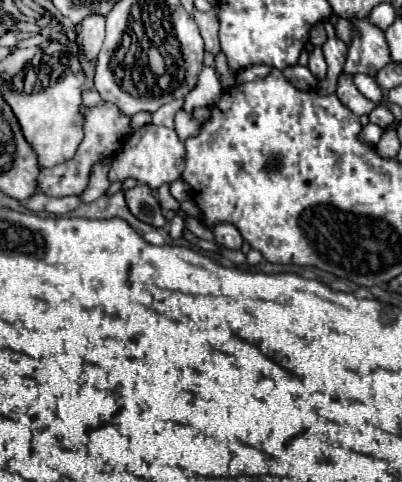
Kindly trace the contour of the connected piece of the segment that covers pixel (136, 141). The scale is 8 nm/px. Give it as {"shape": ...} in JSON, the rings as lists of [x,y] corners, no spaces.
{"shape":[[[146,124],[136,132],[132,132],[130,138],[124,140],[120,152],[114,158],[110,180],[124,182],[126,178],[136,178],[138,182],[148,184],[152,190],[156,190],[162,184],[170,184],[178,180],[182,176],[182,170],[184,170],[184,144],[176,136],[176,132],[166,126]]]}

